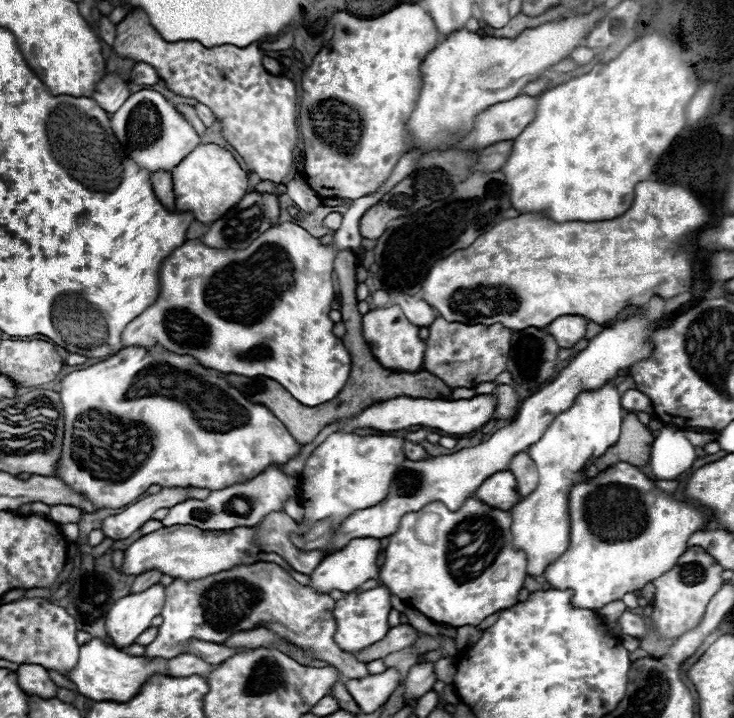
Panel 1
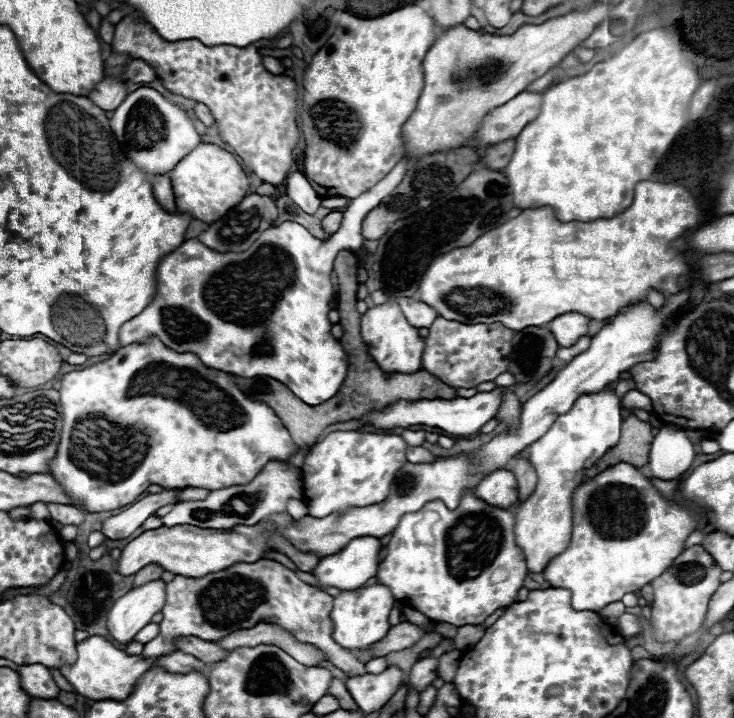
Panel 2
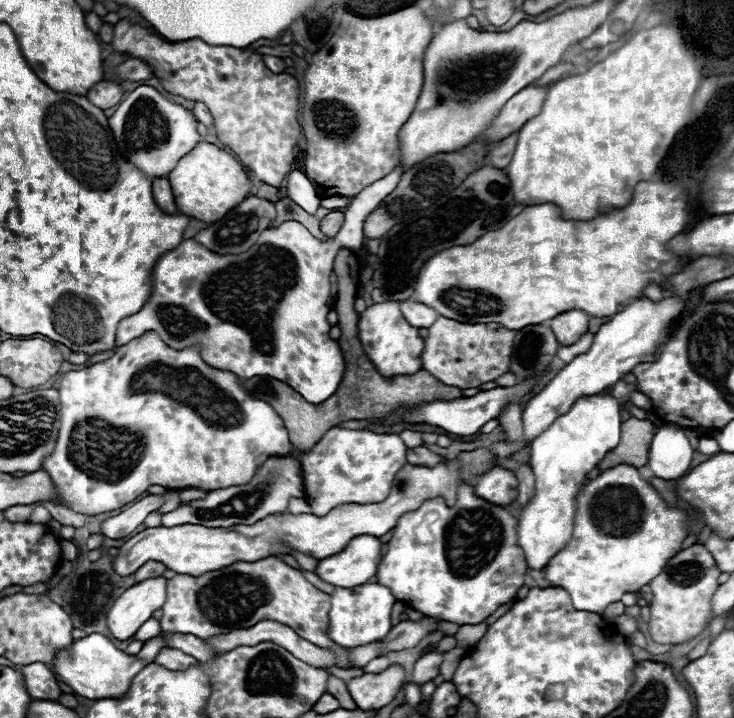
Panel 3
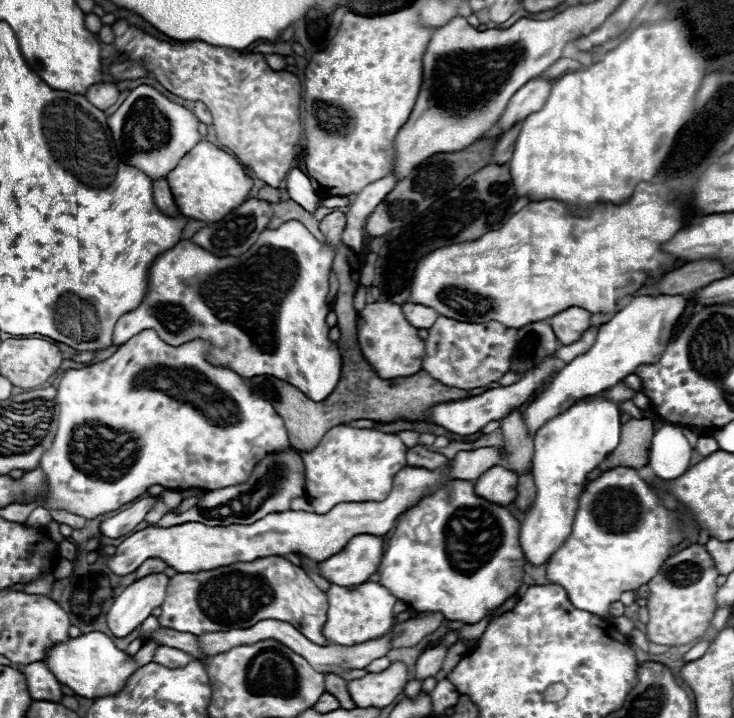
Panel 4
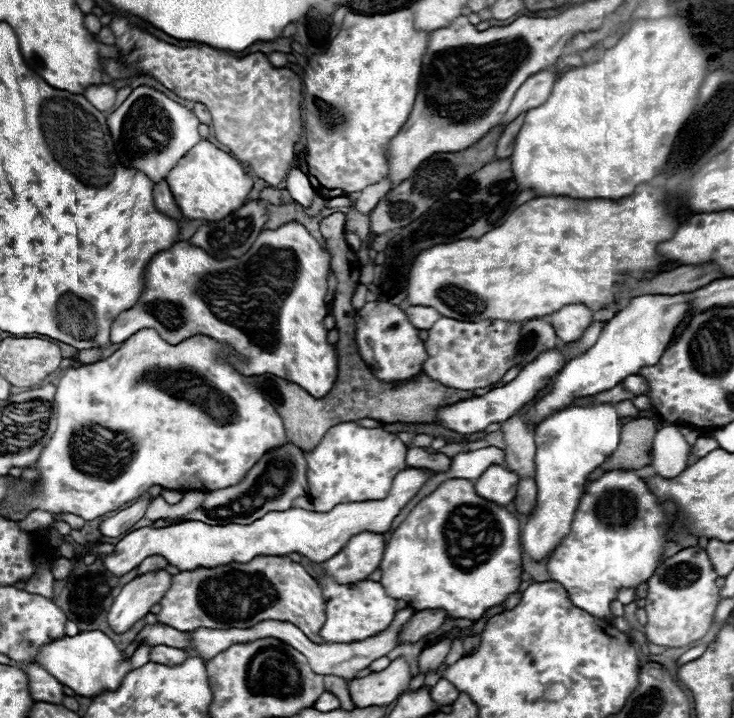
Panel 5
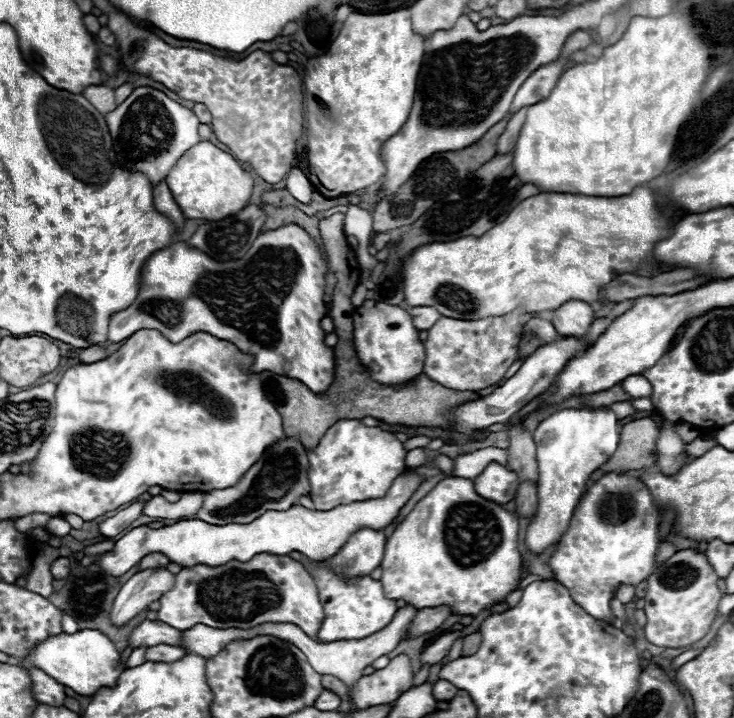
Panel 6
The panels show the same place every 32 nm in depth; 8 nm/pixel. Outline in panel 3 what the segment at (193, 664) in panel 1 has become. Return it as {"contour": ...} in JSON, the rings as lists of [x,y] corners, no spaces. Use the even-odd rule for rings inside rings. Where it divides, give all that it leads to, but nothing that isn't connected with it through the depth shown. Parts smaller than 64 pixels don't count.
{"contour":[[[162,648],[158,652],[158,656],[154,658],[154,662],[164,668],[176,670],[176,668],[188,668],[188,664],[196,664],[198,660],[192,658],[190,654],[184,654],[182,650],[176,650],[176,648]]]}

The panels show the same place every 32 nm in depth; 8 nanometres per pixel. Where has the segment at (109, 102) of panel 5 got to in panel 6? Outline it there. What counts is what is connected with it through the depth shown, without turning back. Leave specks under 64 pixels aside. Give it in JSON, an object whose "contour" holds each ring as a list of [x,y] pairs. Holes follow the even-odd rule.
{"contour":[[[88,86],[82,96],[98,110],[98,112],[112,112],[116,108],[116,102],[114,102],[114,90],[108,88],[108,86]]]}

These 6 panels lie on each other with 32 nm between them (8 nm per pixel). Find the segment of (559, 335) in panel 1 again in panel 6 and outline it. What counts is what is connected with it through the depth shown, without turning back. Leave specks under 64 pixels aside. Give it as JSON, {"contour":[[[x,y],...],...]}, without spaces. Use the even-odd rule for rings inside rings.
{"contour":[[[570,300],[548,314],[560,336],[584,336],[594,322],[594,308],[582,300]]]}

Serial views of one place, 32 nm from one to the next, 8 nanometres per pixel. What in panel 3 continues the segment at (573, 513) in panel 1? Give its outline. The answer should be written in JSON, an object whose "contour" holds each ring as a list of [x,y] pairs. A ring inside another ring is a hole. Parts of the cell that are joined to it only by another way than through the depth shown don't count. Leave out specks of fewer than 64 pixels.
{"contour":[[[620,464],[602,472],[598,478],[588,480],[578,498],[576,498],[576,516],[574,516],[574,532],[570,542],[550,558],[546,564],[546,578],[554,586],[562,586],[568,590],[572,598],[572,606],[576,610],[588,610],[594,614],[604,614],[608,604],[618,602],[624,592],[636,592],[644,584],[648,584],[654,576],[658,576],[668,564],[672,556],[676,556],[682,548],[688,530],[686,512],[678,508],[668,508],[664,500],[658,496],[656,488],[640,478],[634,466]]]}

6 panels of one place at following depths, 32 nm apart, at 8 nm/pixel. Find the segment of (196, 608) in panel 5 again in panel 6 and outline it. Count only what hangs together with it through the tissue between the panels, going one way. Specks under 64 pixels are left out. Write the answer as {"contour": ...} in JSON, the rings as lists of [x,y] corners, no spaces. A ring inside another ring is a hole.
{"contour":[[[256,554],[248,562],[230,560],[224,566],[196,564],[182,568],[176,574],[174,588],[160,598],[160,604],[158,620],[178,630],[192,628],[194,624],[246,630],[264,622],[288,622],[300,626],[316,640],[316,632],[324,620],[316,586],[304,566],[290,556],[278,554]]]}

